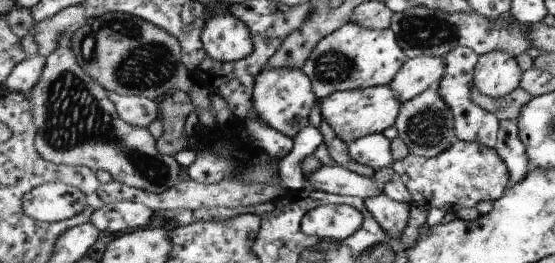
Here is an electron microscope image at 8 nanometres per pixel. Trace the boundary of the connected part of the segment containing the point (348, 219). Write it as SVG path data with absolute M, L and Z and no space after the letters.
M326 204L307 213L300 222L300 232L334 241L346 240L360 230L362 214L346 204Z

